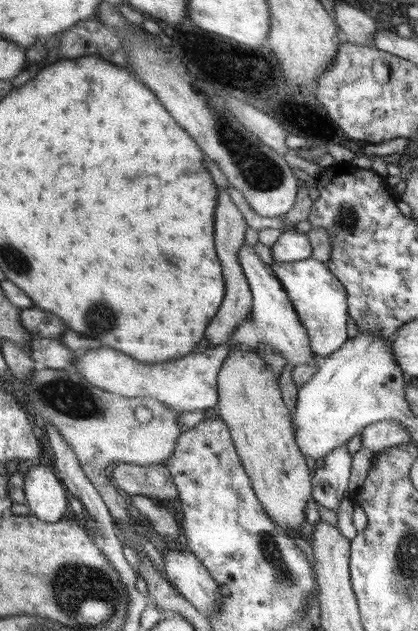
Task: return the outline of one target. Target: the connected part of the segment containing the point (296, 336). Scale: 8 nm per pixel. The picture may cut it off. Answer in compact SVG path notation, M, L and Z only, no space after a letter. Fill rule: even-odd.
M248 244L242 245L238 251L238 262L250 286L253 302L252 311L238 324L238 328L234 329L229 343L232 346L240 345L250 350L256 350L260 343L264 343L276 349L287 363L292 363L292 366L312 365L312 363L318 366L321 358L310 349L310 338L308 338L306 328L300 321L299 314L296 313L295 306L288 298L287 290L280 283L272 265L266 265L264 261L260 261L258 255L254 253L254 247Z

